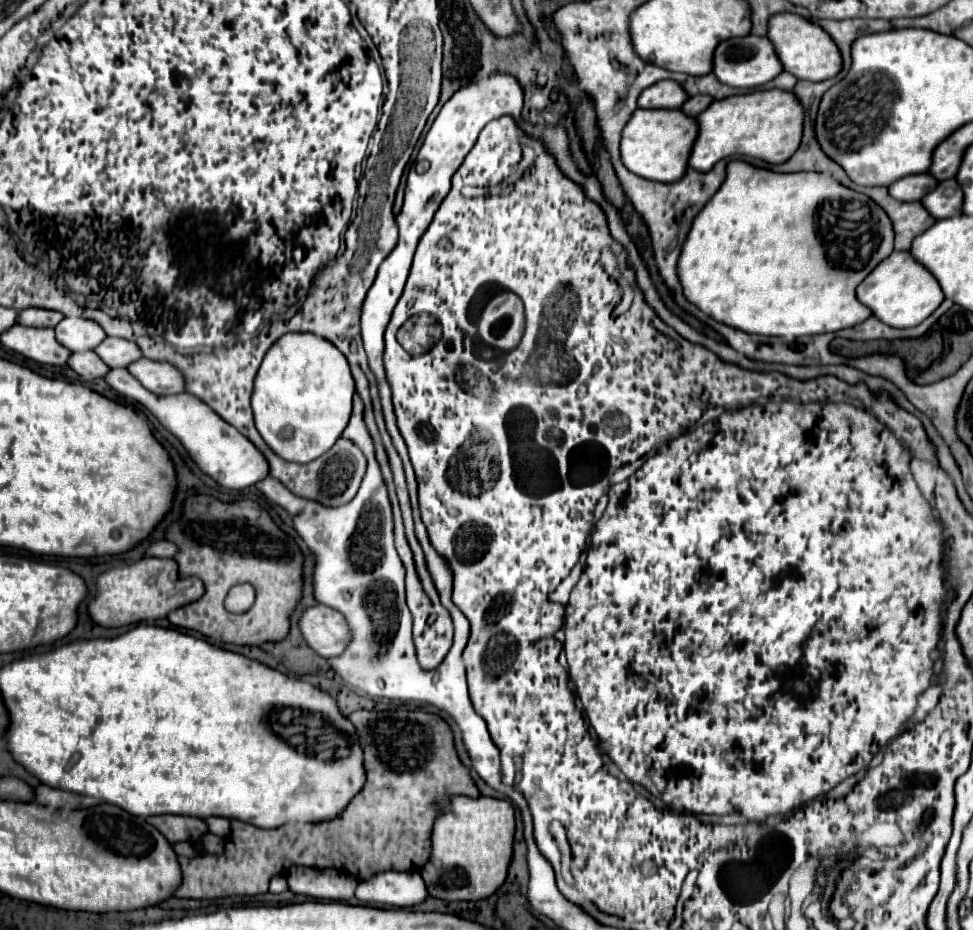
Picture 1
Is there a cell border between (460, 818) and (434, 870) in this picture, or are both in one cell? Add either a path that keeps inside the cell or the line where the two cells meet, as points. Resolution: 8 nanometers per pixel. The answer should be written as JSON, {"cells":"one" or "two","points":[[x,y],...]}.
{"cells":"one","points":[[453,848]]}

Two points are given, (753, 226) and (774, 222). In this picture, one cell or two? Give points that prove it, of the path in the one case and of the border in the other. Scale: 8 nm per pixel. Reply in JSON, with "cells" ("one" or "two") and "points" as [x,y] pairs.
{"cells":"one","points":[[765,230]]}

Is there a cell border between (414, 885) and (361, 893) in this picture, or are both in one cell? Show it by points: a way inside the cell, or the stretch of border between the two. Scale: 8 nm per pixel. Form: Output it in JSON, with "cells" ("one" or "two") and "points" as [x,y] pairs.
{"cells":"one","points":[[387,893]]}

